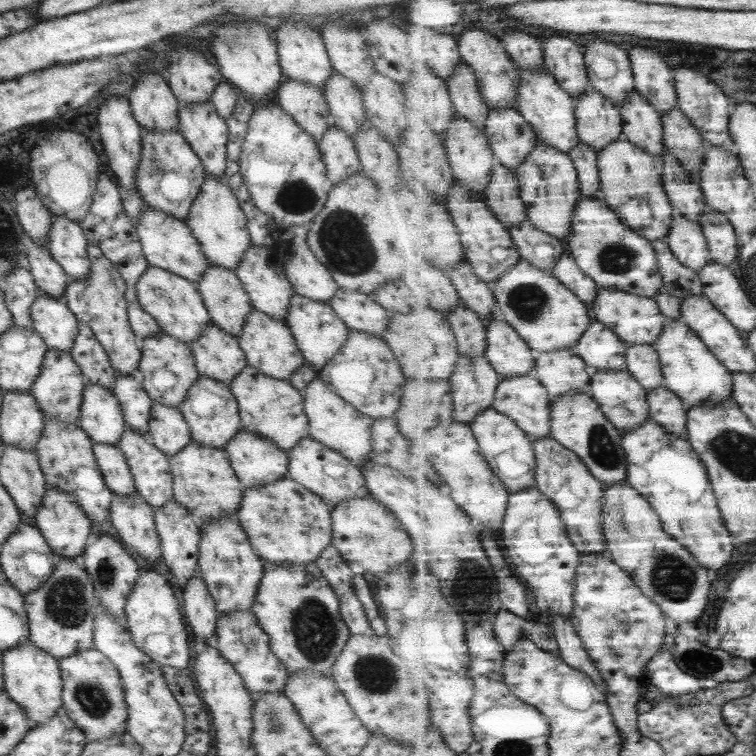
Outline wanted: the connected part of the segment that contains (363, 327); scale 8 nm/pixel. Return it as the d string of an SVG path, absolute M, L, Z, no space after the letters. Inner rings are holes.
M339 288L328 304L349 330L382 338L388 327L390 313L372 294Z

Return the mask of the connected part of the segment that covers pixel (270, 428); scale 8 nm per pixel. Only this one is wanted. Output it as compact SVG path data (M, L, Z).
M247 364L228 386L237 400L241 428L271 440L286 452L303 438L309 437L310 424L305 413L303 396L289 381L262 375L262 372Z

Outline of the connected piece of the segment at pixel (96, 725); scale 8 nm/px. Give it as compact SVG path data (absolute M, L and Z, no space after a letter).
M96 648L75 652L72 656L59 659L63 680L63 710L74 721L75 727L89 736L90 745L94 740L106 740L114 734L127 732L128 707L124 696L124 687L120 673L112 661Z

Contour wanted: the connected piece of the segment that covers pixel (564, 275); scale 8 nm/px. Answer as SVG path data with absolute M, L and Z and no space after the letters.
M568 250L561 262L553 264L552 270L560 280L581 297L590 307L597 302L599 287L594 277L588 276L578 264L576 257Z

